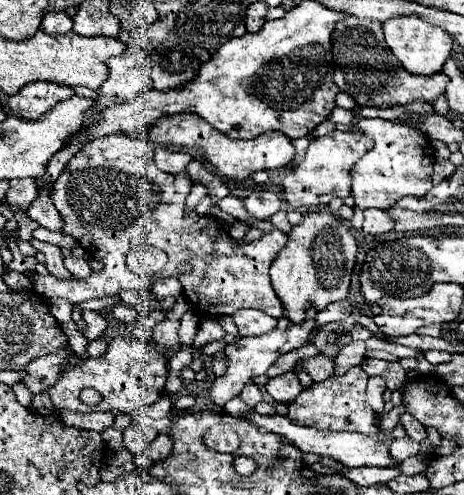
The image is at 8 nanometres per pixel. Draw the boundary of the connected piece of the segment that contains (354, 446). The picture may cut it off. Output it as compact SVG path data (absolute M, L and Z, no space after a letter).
M253 412L253 414L249 414L249 422L255 426L263 426L263 428L267 428L279 436L285 436L301 452L313 452L313 454L329 456L329 458L333 458L333 460L337 460L349 468L355 468L355 466L395 466L397 464L389 456L389 438L387 438L387 442L379 444L379 438L367 438L363 434L319 434L317 430L295 426L289 422L287 416L279 416L279 414L261 416L261 414Z

